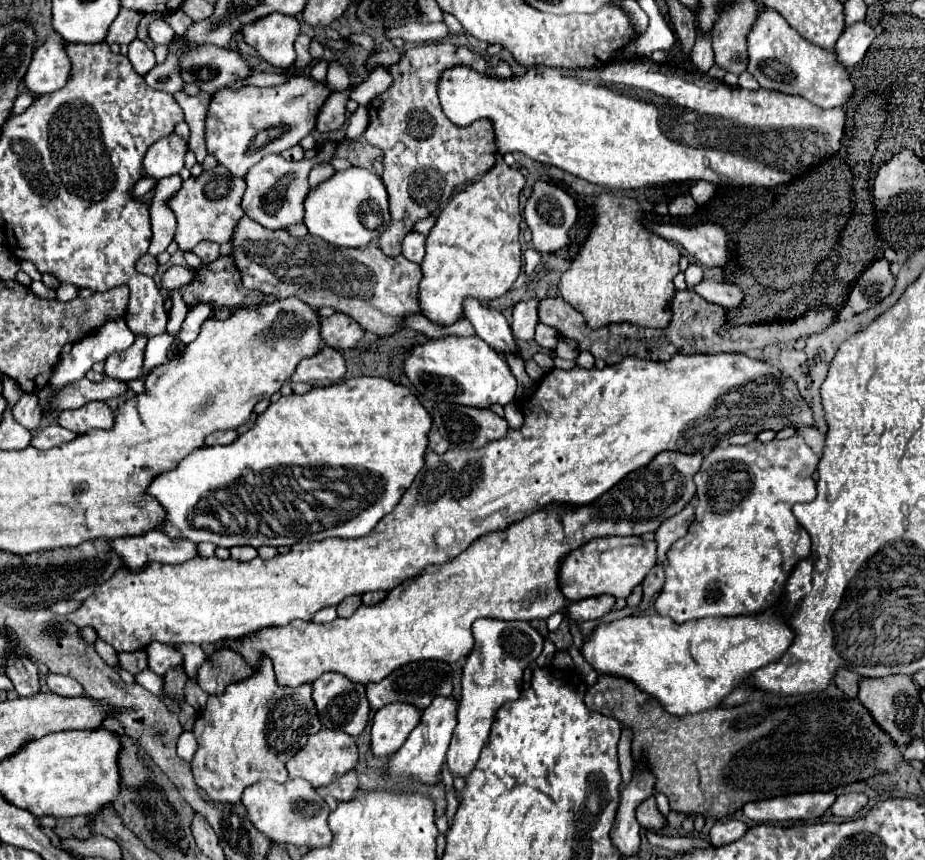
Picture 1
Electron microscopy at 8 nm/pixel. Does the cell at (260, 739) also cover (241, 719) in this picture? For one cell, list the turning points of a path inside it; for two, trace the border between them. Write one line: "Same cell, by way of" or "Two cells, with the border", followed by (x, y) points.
Same cell, by way of (253, 729)

